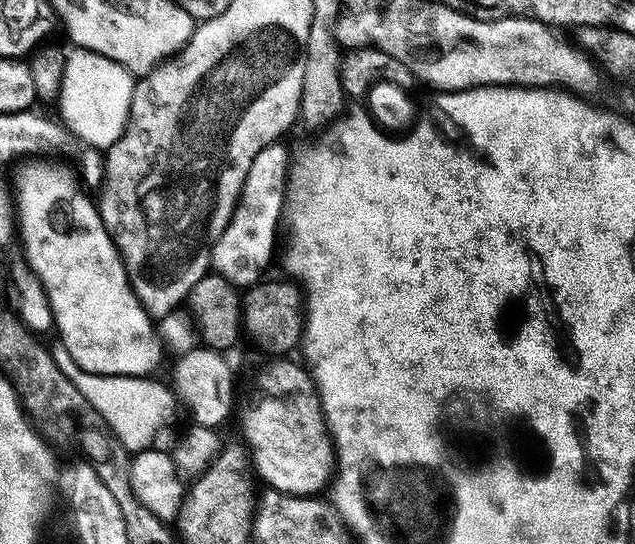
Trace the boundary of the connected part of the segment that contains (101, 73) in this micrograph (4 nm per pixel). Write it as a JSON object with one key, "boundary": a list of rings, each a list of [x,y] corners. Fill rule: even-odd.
{"boundary":[[[76,47],[76,56],[72,56],[72,64],[64,64],[64,69],[67,72],[72,72],[72,76],[68,76],[68,84],[62,82],[60,87],[58,107],[60,107],[61,117],[59,116],[59,119],[71,135],[73,132],[77,136],[77,141],[83,142],[89,148],[107,150],[114,142],[118,142],[118,138],[124,133],[124,127],[128,124],[134,77],[132,73],[124,76],[126,70],[120,72],[123,67],[120,65],[119,68],[116,68],[118,62],[112,61],[108,64],[110,58],[106,58],[97,52],[88,56],[89,53],[90,50]]]}

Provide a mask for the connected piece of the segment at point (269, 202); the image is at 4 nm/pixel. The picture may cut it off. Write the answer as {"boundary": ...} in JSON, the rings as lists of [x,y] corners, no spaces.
{"boundary":[[[277,142],[266,146],[254,163],[250,166],[250,174],[246,174],[246,182],[240,191],[240,197],[236,203],[236,209],[232,212],[230,222],[222,230],[222,234],[216,239],[212,248],[211,267],[215,275],[229,280],[234,286],[251,286],[257,283],[265,274],[264,267],[272,260],[272,247],[276,244],[276,227],[281,227],[282,213],[286,208],[286,181],[290,167],[290,152],[283,148],[283,143]]]}

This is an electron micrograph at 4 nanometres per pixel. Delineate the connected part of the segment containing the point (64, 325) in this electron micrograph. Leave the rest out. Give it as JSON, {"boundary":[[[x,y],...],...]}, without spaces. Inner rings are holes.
{"boundary":[[[35,172],[20,180],[20,189],[14,192],[14,208],[18,213],[18,236],[22,241],[24,259],[40,280],[52,308],[55,331],[60,331],[59,343],[64,344],[71,358],[82,371],[94,375],[147,377],[160,364],[162,341],[154,327],[153,317],[140,305],[134,294],[124,263],[104,228],[97,207],[69,188],[59,172]]]}

